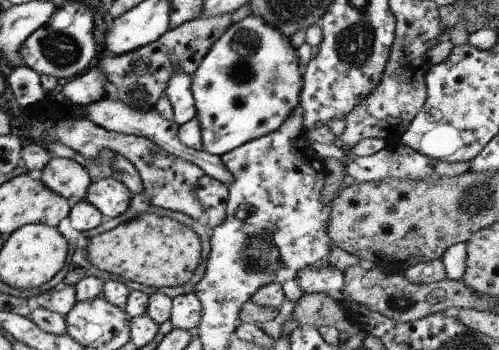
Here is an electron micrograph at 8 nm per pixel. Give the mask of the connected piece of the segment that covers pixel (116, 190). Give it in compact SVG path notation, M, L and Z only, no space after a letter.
M107 176L90 182L85 190L85 200L99 210L103 219L115 218L125 212L130 202L130 192L125 184Z

